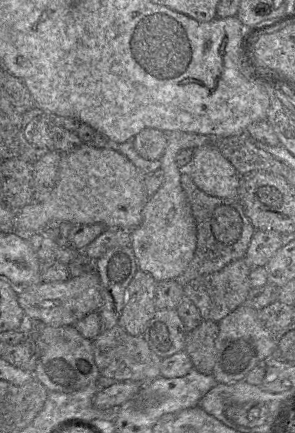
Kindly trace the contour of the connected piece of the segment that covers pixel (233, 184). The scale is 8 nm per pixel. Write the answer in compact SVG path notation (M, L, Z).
M214 145L194 150L187 170L195 185L210 196L238 199L240 175Z

